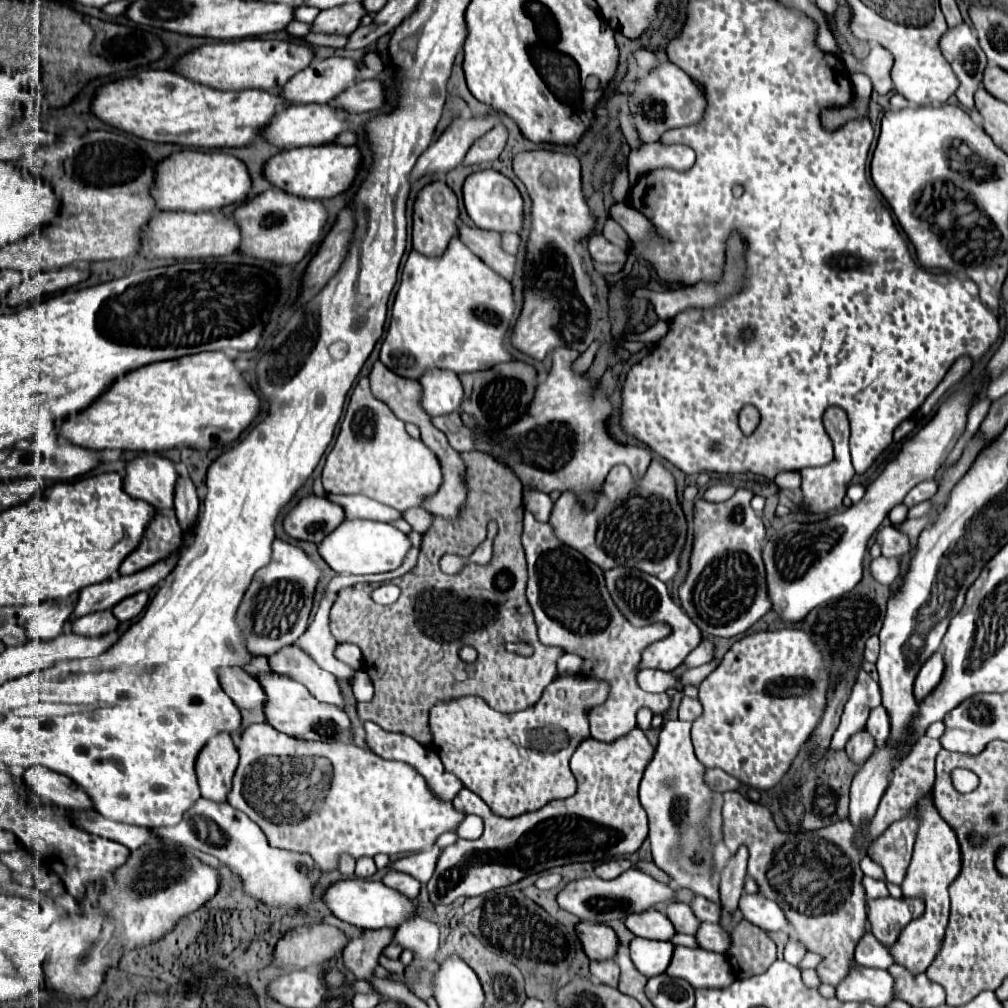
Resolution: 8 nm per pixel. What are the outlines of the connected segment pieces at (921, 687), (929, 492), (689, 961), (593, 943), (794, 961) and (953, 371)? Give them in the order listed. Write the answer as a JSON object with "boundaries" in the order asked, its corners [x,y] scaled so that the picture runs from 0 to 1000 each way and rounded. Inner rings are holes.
{"boundaries":[[[[929,646],[917,656],[917,660],[913,662],[913,666],[909,670],[907,691],[911,695],[915,695],[933,678],[935,668],[937,668],[937,652],[935,652],[935,646]]],[[[923,475],[923,477],[915,477],[915,479],[911,479],[907,485],[903,485],[903,489],[897,493],[897,501],[899,503],[905,503],[905,501],[909,501],[909,499],[913,499],[913,497],[921,497],[927,489],[929,489],[929,477],[927,475]]],[[[669,939],[667,955],[663,957],[661,967],[681,971],[688,981],[718,981],[728,973],[728,965],[720,947],[692,939]]],[[[575,914],[571,916],[571,928],[585,951],[607,951],[613,941],[613,930],[603,918]]],[[[786,932],[786,934],[782,934],[782,938],[778,941],[778,953],[782,953],[784,957],[792,957],[794,951],[798,949],[798,945],[800,945],[800,941],[792,934]]],[[[952,354],[952,356],[948,356],[948,360],[942,364],[942,368],[938,370],[938,374],[933,378],[933,382],[919,394],[917,402],[913,404],[915,410],[921,412],[921,410],[925,408],[925,404],[931,400],[931,396],[933,396],[948,378],[952,378],[952,376],[962,368],[962,364],[964,364],[964,356],[962,356],[962,354]]]]}

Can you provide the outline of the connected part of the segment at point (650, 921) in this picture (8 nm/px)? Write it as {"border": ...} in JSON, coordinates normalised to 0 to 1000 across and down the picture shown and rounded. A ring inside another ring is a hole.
{"border":[[[637,904],[633,908],[623,908],[619,912],[619,918],[631,928],[631,930],[639,930],[639,932],[653,932],[653,934],[663,934],[669,928],[669,920],[665,916],[665,912],[651,904]]]}

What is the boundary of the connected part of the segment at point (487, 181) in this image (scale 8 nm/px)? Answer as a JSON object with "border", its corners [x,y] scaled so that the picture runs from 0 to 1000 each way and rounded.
{"border":[[[476,168],[462,176],[458,184],[458,197],[464,215],[476,225],[476,227],[488,227],[488,229],[508,229],[516,231],[518,227],[518,195],[512,184],[500,176],[498,172],[490,168]]]}

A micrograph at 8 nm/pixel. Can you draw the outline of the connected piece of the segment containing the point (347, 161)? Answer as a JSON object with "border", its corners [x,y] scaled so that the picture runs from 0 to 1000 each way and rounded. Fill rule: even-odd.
{"border":[[[323,142],[315,146],[294,146],[268,156],[262,164],[262,176],[268,184],[284,191],[302,197],[325,197],[343,189],[349,184],[355,172],[355,162],[357,152],[353,146],[339,146],[333,142]]]}

